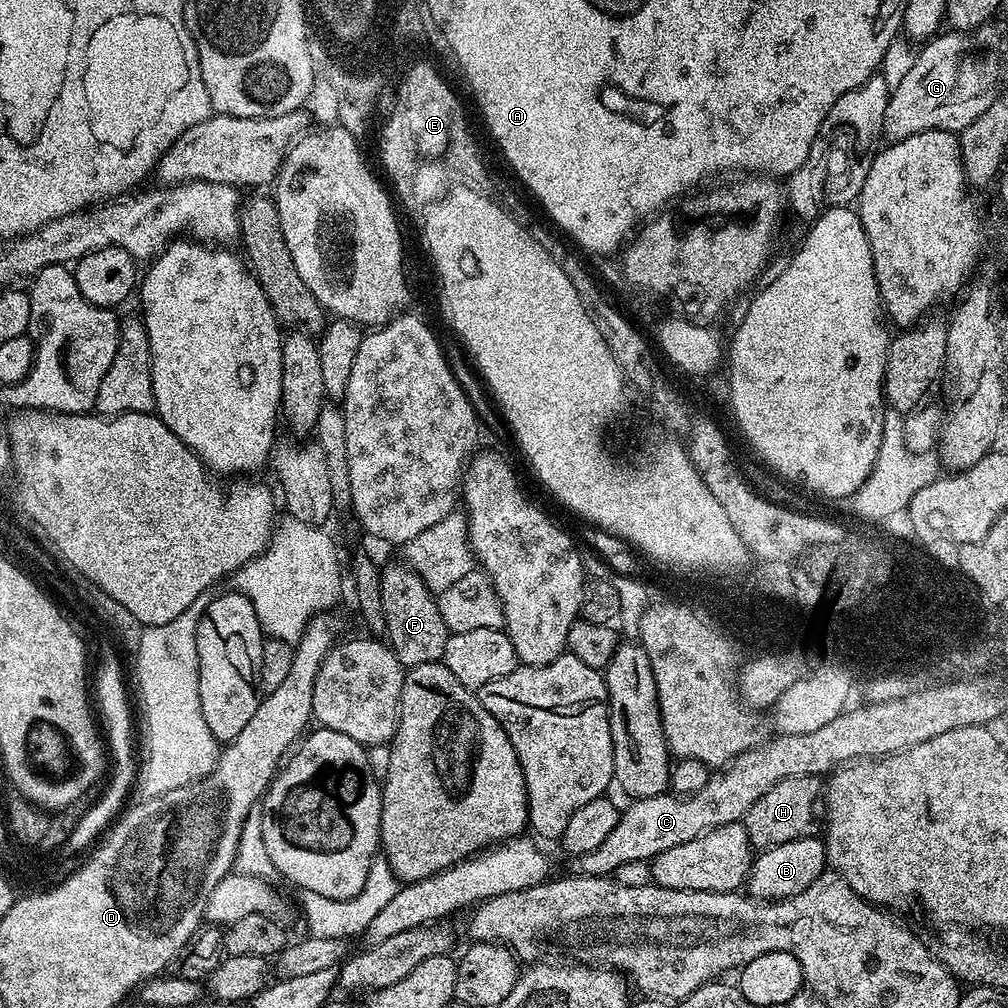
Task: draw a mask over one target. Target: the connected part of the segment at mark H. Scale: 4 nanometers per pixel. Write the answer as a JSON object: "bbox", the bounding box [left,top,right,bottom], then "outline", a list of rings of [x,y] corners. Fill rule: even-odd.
{"bbox":[742,776,822,850],"outline":[[[791,776],[782,782],[775,784],[754,806],[750,806],[747,816],[742,823],[748,830],[748,837],[753,849],[763,850],[782,846],[786,842],[794,842],[798,838],[809,835],[810,830],[816,824],[816,799],[822,792],[822,780],[820,776],[801,777]]]}

